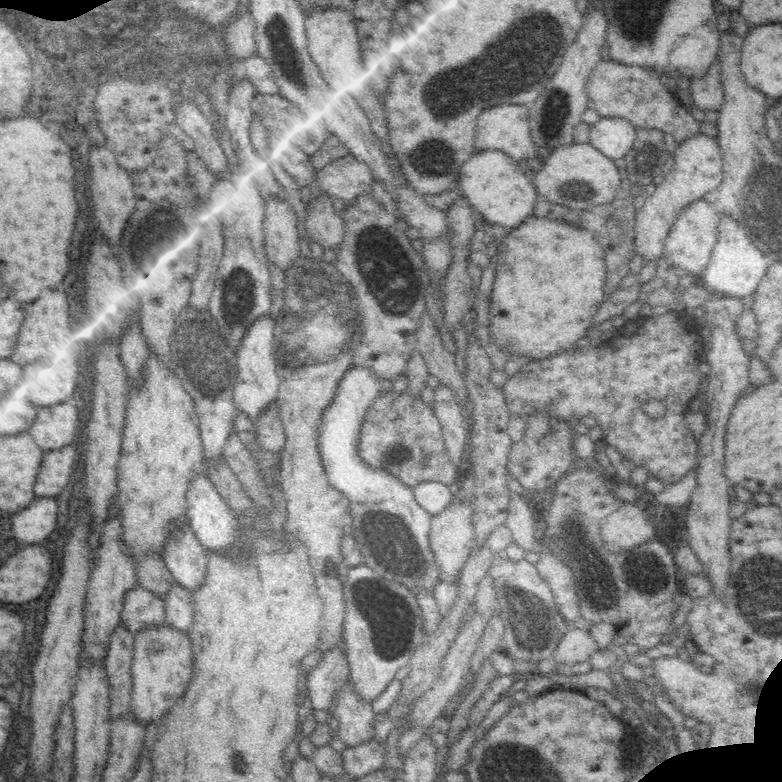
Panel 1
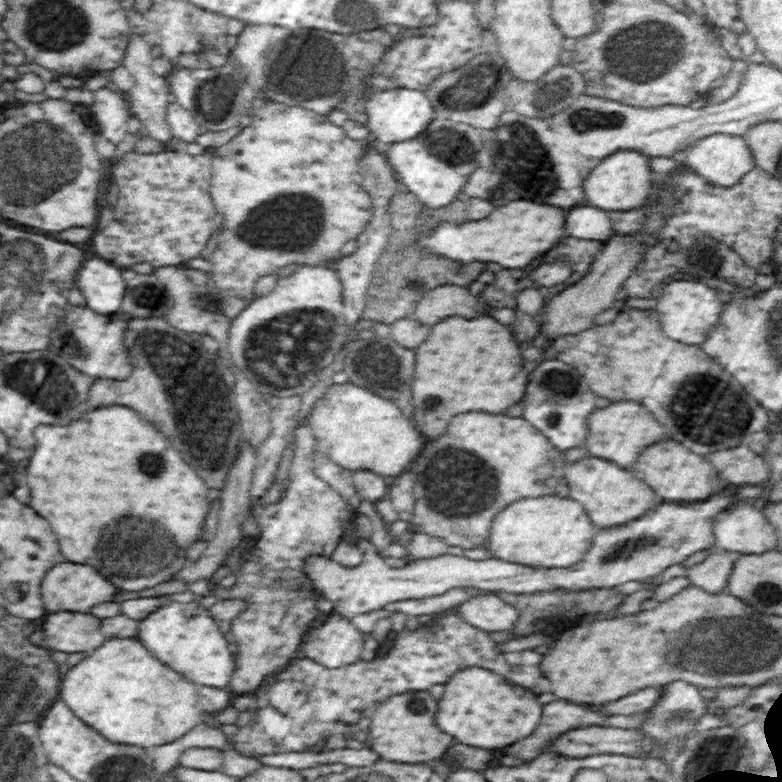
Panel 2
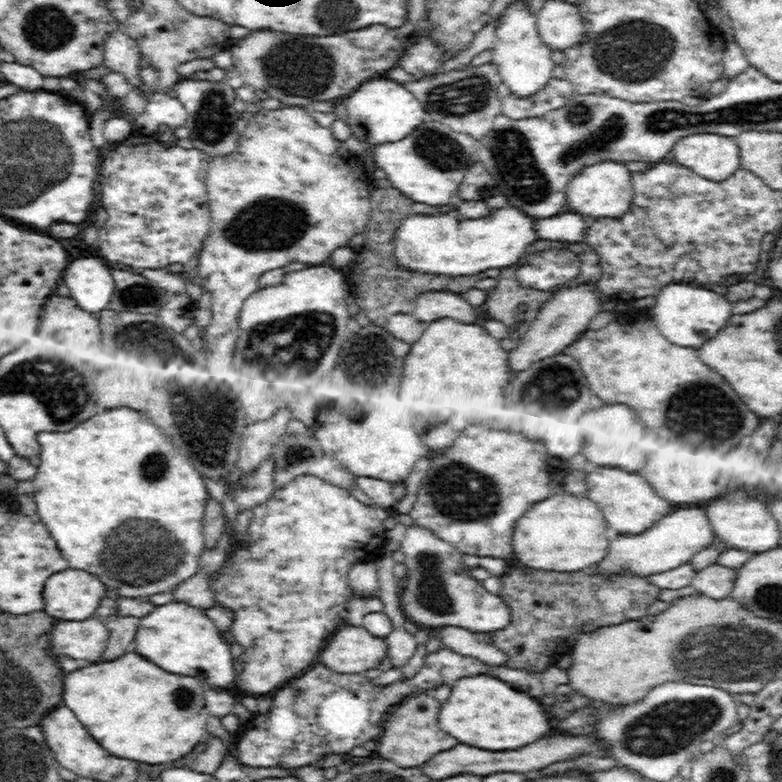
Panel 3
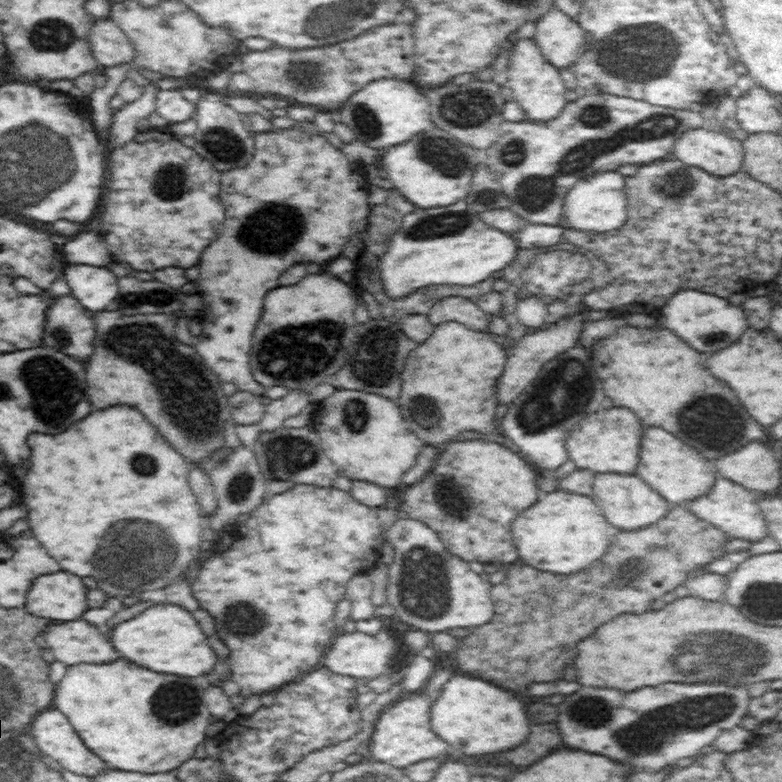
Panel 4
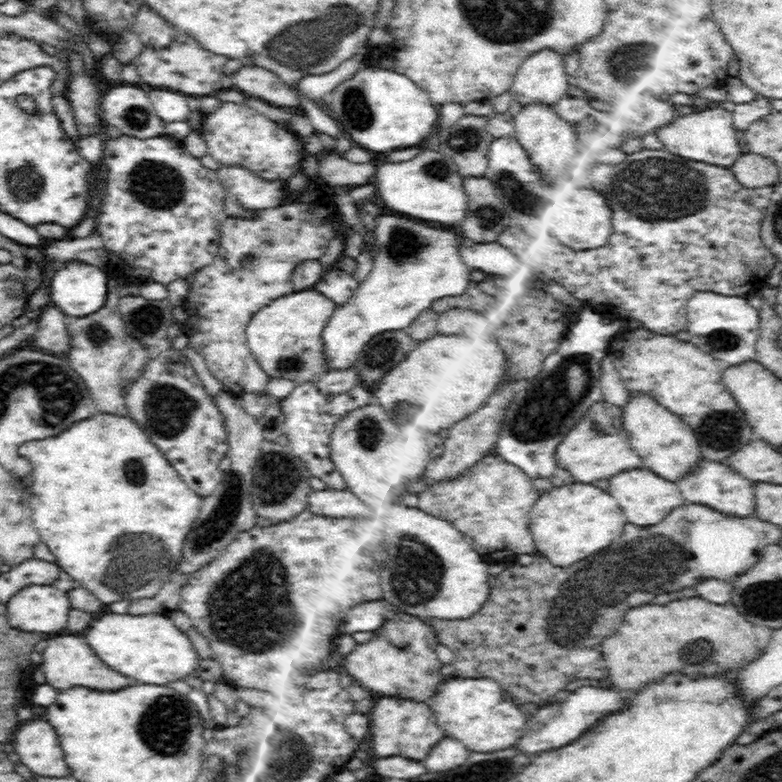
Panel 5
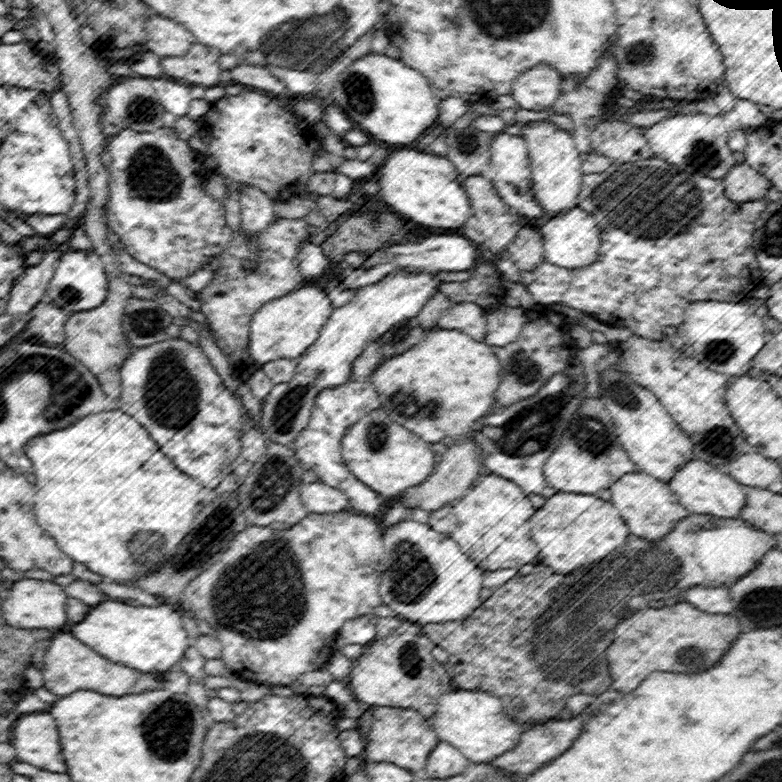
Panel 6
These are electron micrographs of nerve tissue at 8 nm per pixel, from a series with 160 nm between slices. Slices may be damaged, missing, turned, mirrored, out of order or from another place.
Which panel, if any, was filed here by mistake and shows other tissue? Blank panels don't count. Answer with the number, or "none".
1

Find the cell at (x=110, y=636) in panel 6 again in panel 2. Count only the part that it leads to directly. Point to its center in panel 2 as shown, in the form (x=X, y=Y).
(x=183, y=637)

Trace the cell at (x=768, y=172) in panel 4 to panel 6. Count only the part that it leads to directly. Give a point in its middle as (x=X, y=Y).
(x=743, y=185)

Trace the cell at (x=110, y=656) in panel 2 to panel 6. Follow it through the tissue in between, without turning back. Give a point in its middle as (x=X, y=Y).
(x=131, y=756)

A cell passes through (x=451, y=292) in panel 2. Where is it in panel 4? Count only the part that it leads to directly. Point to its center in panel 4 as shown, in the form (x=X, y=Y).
(x=471, y=314)

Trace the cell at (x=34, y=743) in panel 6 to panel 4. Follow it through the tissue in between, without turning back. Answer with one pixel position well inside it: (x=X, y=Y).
(x=53, y=734)

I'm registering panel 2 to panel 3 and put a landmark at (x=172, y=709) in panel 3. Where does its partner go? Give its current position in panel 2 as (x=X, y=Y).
(x=165, y=707)

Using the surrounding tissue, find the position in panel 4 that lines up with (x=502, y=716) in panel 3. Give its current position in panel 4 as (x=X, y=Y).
(x=495, y=714)

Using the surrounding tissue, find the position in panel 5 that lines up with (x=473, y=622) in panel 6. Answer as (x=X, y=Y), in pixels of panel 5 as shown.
(x=477, y=615)

